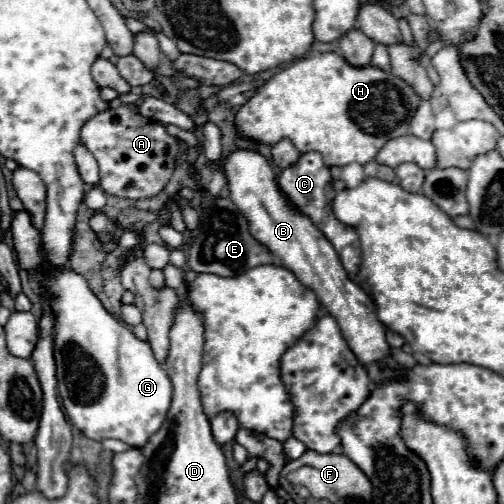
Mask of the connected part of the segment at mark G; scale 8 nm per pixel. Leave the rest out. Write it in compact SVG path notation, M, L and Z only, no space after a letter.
M14 212L10 230L18 266L36 276L38 288L48 296L46 306L54 314L56 380L68 420L92 440L116 438L142 448L164 424L172 400L170 378L152 356L150 344L136 338L126 324L106 312L82 274L68 266L44 268L42 236L34 228L30 212Z

